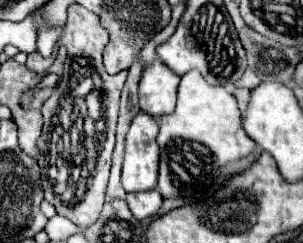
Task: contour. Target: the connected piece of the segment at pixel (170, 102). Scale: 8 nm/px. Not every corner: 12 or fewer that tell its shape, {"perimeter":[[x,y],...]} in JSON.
{"perimeter":[[156,59],[140,79],[140,109],[156,119],[176,107],[180,77]]}

